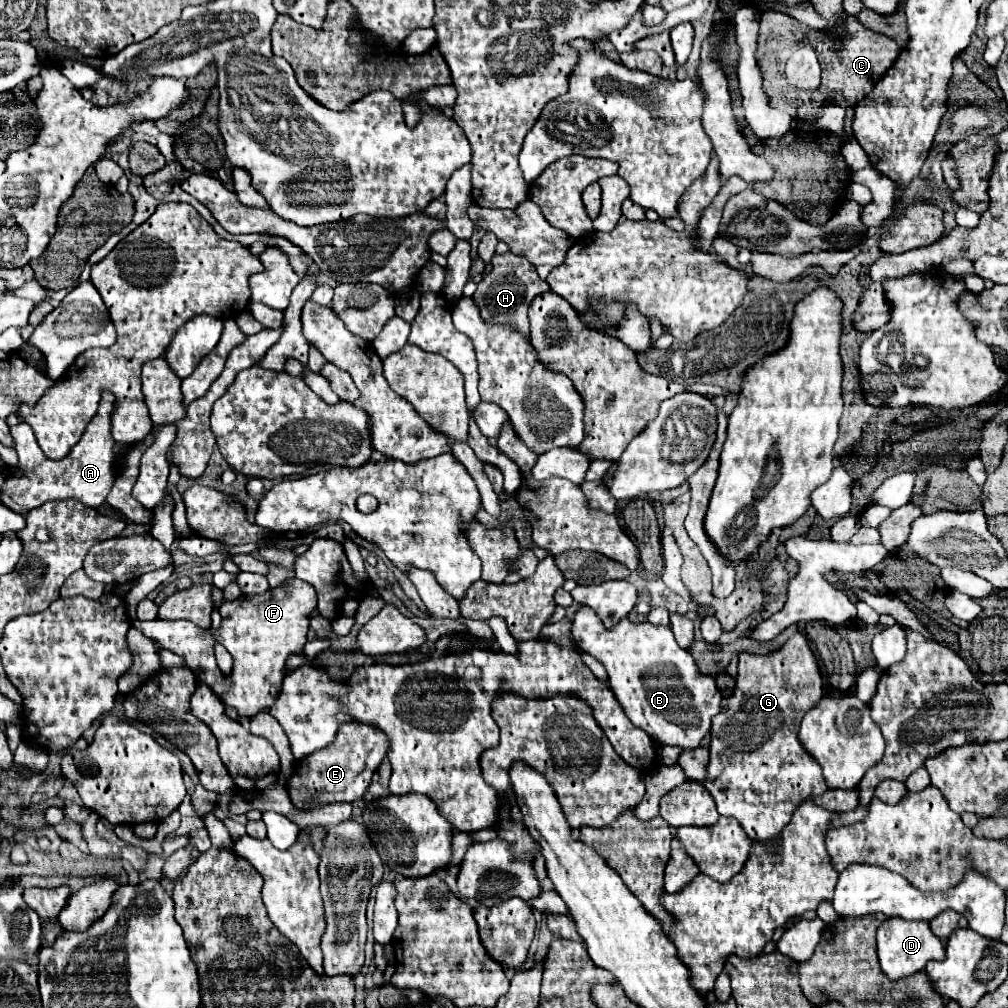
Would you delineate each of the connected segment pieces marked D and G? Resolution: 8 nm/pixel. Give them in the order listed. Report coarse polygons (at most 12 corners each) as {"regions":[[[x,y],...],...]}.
{"regions":[[[887,917],[877,929],[883,973],[901,979],[945,943],[927,921]],[[803,633],[739,653],[703,787],[753,841],[827,791],[801,749],[823,697]]]}

